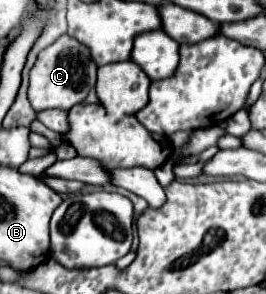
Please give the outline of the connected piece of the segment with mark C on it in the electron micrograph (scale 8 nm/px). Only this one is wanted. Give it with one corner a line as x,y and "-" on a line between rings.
62,35
56,43
46,47
30,71
30,89
28,99
36,113
46,109
70,109
78,103
82,103
88,95
88,91
96,85
96,67
90,59
86,47
82,47
76,39
70,39
68,35

